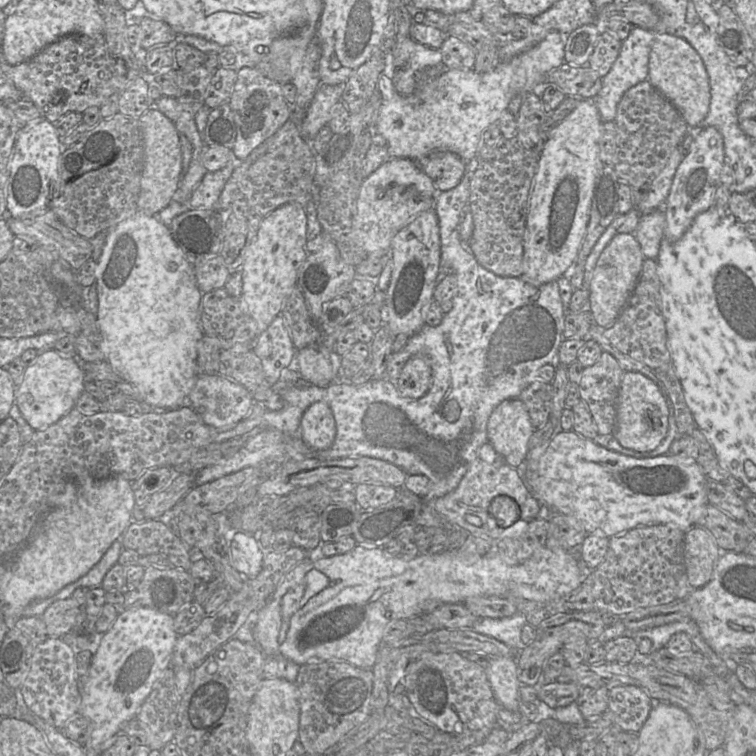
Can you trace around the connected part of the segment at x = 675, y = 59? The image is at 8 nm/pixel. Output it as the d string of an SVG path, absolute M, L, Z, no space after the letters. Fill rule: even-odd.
M655 33L647 80L672 103L690 129L700 128L710 107L709 77L700 55L685 39L668 33Z

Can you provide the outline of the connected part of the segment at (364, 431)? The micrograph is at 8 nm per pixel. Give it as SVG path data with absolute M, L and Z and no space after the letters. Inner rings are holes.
M464 248L464 254L456 254L456 259L450 263L450 268L458 279L458 294L455 298L455 304L450 312L444 315L444 318L438 326L425 325L419 332L410 336L407 344L399 352L393 352L390 361L386 368L386 378L370 381L354 385L349 381L335 381L327 387L317 387L308 384L299 385L273 385L272 388L277 389L281 398L284 401L284 407L279 411L265 410L264 422L265 427L273 428L281 431L289 437L300 436L300 423L305 410L315 402L324 402L332 410L336 423L336 436L332 446L323 452L311 453L310 458L318 460L332 460L343 458L358 458L371 457L389 462L401 468L408 476L424 475L431 481L431 489L428 494L422 497L423 501L427 502L436 498L443 497L454 491L463 476L467 472L470 464L475 459L479 448L488 442L487 425L489 418L494 409L504 400L518 398L521 392L530 384L538 380L538 373L542 366L552 364L556 368L558 366L558 352L561 343L563 342L564 316L565 309L559 292L557 280L551 281L535 287L527 283L522 277L502 277L484 268L469 248ZM412 357L423 358L432 369L432 384L429 391L419 399L411 399L400 394L397 388L397 381L401 375L402 369L409 359Z

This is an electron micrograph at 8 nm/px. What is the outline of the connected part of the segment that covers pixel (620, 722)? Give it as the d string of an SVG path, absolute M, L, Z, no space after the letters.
M634 685L614 686L609 689L607 710L612 714L614 725L624 732L638 733L653 708L653 700L640 687Z

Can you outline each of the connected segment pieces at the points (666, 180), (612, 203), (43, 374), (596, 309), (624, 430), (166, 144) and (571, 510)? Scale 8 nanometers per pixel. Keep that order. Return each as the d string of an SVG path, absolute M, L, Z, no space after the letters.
M685 138L672 152L664 169L651 182L651 184L649 184L643 199L638 206L636 206L641 215L648 214L664 206L670 192L675 172L685 155L685 151L682 149L684 143Z
M604 166L595 182L585 236L575 261L563 274L565 278L570 279L578 265L585 265L586 258L599 237L619 215L619 185L620 178L613 167Z
M54 348L39 352L35 360L26 366L15 398L22 417L35 431L56 423L68 414L83 393L86 381L83 364L77 358L65 357Z
M634 234L615 235L600 254L589 284L588 311L602 328L613 324L627 304L641 274L644 255Z
M624 372L616 406L614 436L624 448L651 452L664 440L668 430L668 409L657 385L640 372Z
M155 107L149 108L138 120L144 142L144 166L141 175L138 209L147 215L156 216L174 199L180 184L182 171L180 133L174 124Z
M574 430L556 434L549 445L529 449L523 463L524 482L529 491L556 513L573 517L587 532L611 538L629 530L652 525L674 525L683 531L698 524L709 505L704 474L697 460L670 454L638 459L614 452Z

